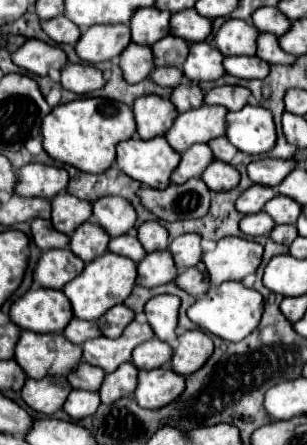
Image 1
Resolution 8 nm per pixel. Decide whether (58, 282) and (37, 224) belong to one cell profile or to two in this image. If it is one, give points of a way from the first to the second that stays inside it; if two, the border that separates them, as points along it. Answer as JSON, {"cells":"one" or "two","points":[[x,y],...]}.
{"cells":"two","points":[[40,253],[48,251],[49,249],[64,249],[65,247],[68,247]]}

